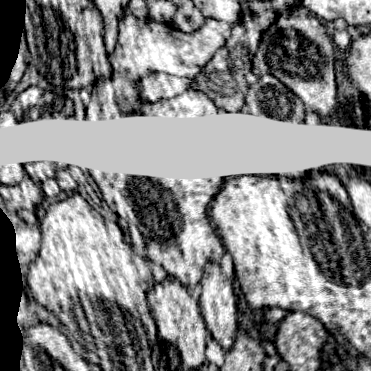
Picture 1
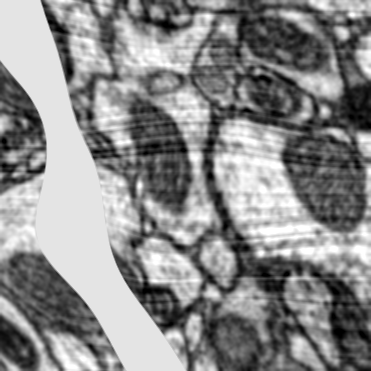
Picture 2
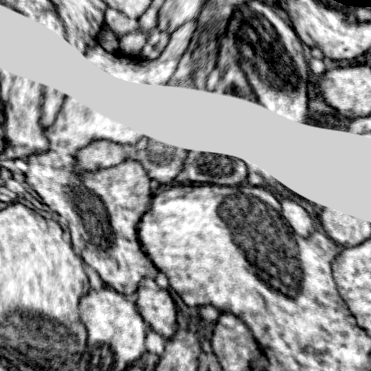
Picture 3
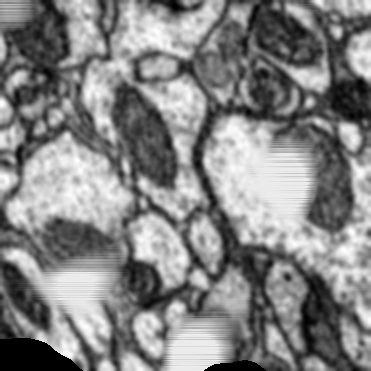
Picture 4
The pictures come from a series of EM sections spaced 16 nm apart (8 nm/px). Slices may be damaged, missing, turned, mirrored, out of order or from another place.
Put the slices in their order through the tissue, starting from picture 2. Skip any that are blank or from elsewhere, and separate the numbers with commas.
2, 4, 1, 3

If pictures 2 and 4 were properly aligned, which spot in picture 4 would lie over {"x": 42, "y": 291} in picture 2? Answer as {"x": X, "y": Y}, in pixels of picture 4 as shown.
{"x": 68, "y": 251}

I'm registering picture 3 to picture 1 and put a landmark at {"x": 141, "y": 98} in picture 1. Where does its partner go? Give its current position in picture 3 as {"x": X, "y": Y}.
{"x": 79, "y": 165}

